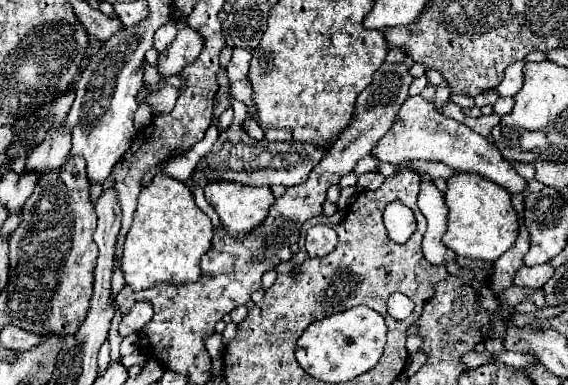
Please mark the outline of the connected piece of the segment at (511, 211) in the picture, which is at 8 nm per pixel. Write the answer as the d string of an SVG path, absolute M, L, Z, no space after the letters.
M458 171L452 177L448 177L446 185L448 189L444 193L444 199L448 205L448 229L442 241L460 257L496 261L514 245L520 233L518 213L512 205L510 193L478 173L464 171Z

